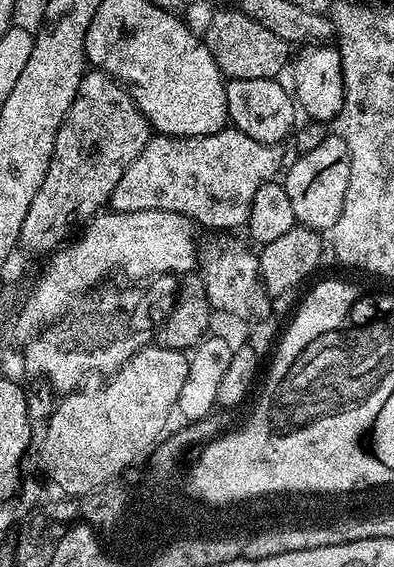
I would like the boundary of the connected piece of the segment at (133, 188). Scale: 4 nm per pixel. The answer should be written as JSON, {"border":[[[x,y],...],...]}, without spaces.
{"border":[[[233,129],[187,139],[155,134],[144,145],[140,157],[124,169],[124,177],[116,181],[108,203],[113,210],[124,213],[180,213],[193,219],[199,228],[242,229],[246,227],[256,189],[271,182],[277,176],[274,174],[283,170],[282,149],[272,143],[252,141],[252,137]]]}

